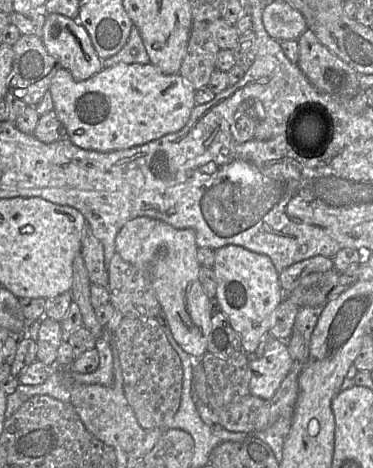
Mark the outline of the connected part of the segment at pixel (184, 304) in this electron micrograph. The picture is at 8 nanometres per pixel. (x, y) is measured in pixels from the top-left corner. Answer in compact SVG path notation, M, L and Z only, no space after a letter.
M138 216L127 221L115 240L116 252L138 267L152 266L153 288L169 328L180 347L193 358L207 351L211 325L211 308L199 280L201 264L197 259L196 234L191 228L176 228L151 216Z

